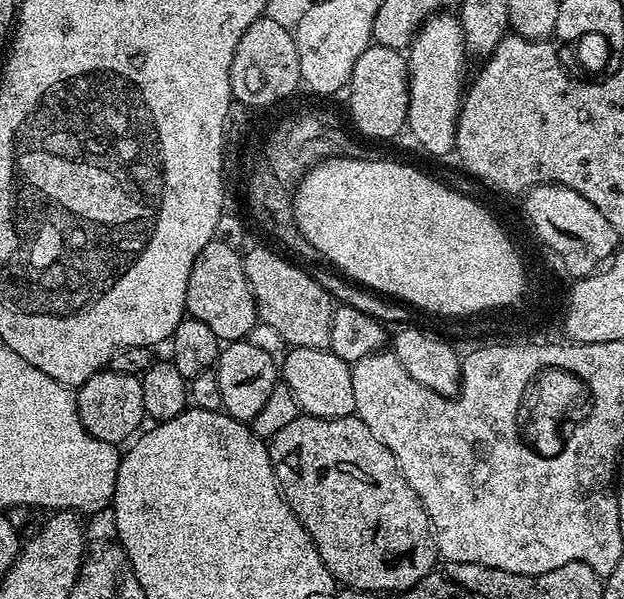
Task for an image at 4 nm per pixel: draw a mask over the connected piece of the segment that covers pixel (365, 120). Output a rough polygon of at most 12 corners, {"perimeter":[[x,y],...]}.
{"perimeter":[[375,44],[354,63],[348,114],[392,138],[408,121],[408,60]]}

